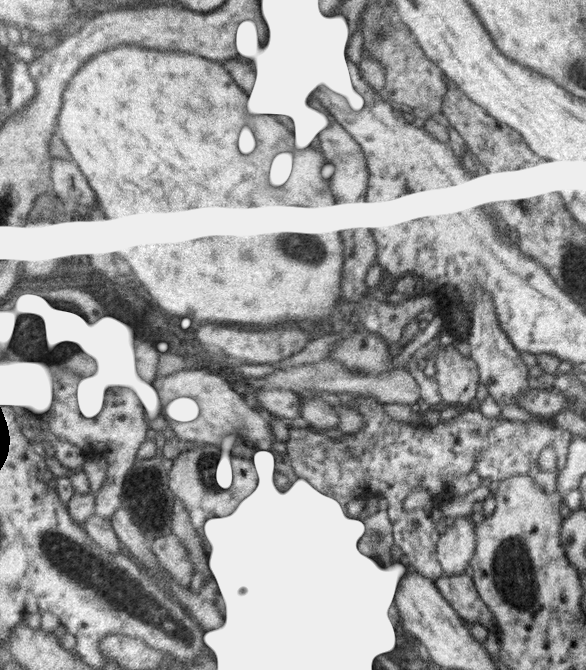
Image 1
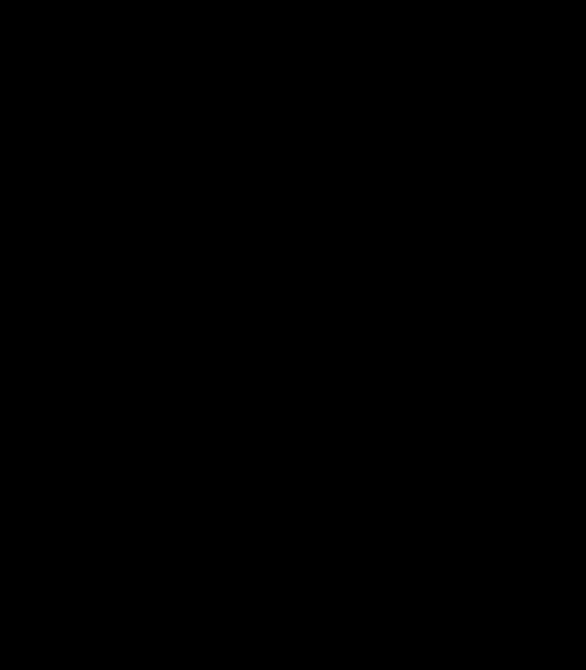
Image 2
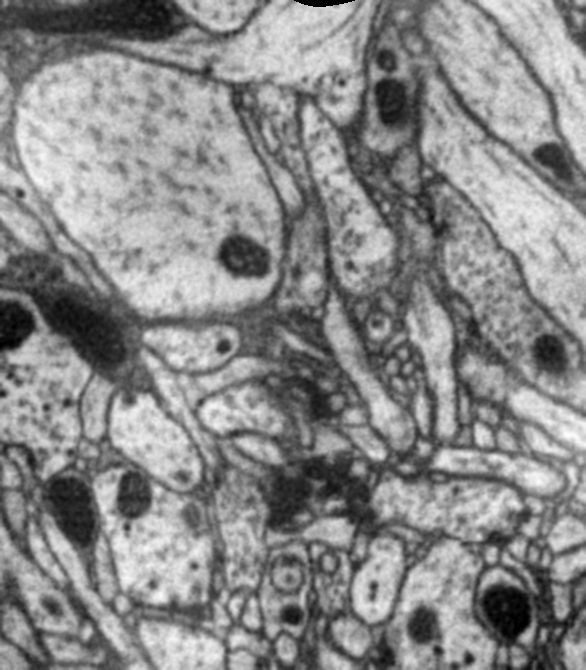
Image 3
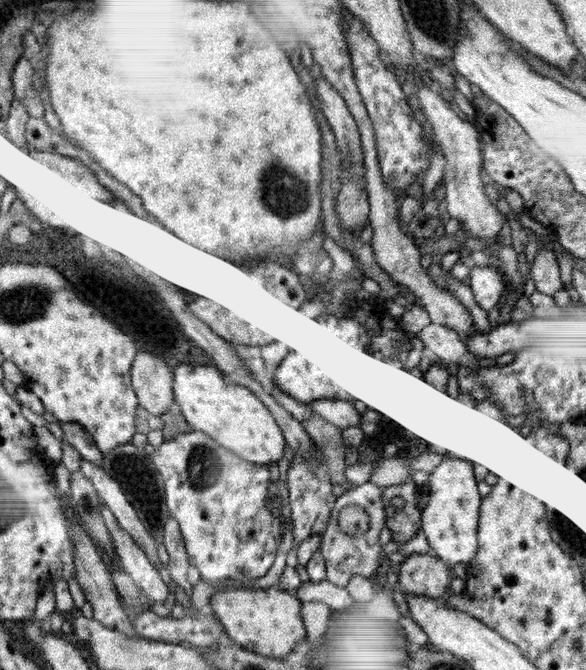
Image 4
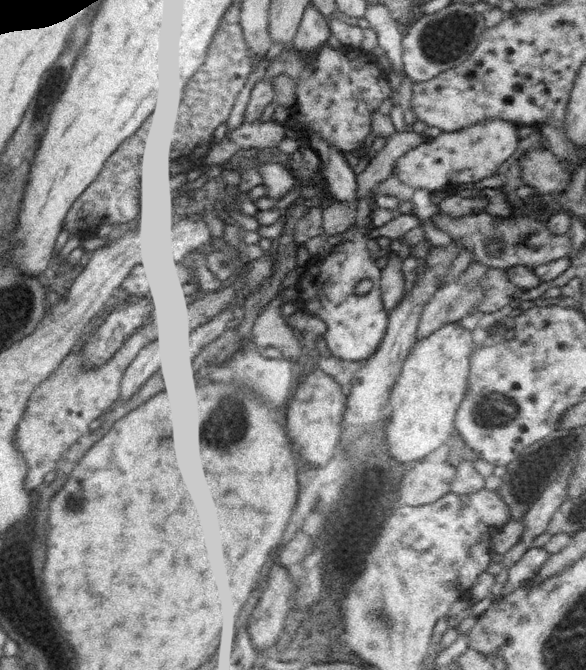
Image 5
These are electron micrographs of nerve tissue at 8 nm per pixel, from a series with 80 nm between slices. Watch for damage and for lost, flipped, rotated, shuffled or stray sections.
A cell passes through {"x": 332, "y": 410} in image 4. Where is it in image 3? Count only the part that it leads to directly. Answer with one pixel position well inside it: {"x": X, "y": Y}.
{"x": 261, "y": 448}

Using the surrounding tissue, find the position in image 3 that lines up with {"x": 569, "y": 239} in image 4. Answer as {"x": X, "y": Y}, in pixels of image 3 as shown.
{"x": 515, "y": 361}

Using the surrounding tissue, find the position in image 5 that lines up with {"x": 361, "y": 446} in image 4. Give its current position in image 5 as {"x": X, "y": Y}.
{"x": 420, "y": 257}

